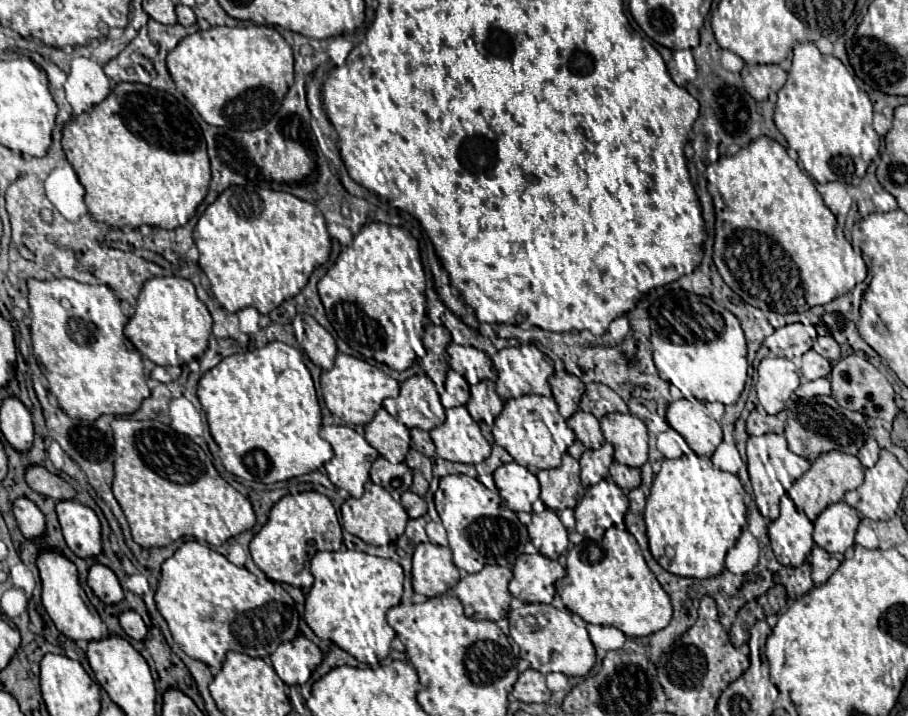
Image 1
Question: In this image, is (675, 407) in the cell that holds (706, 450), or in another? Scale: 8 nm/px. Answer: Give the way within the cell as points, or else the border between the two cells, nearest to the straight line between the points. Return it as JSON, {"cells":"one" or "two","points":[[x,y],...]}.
{"cells":"one","points":[[700,424]]}

